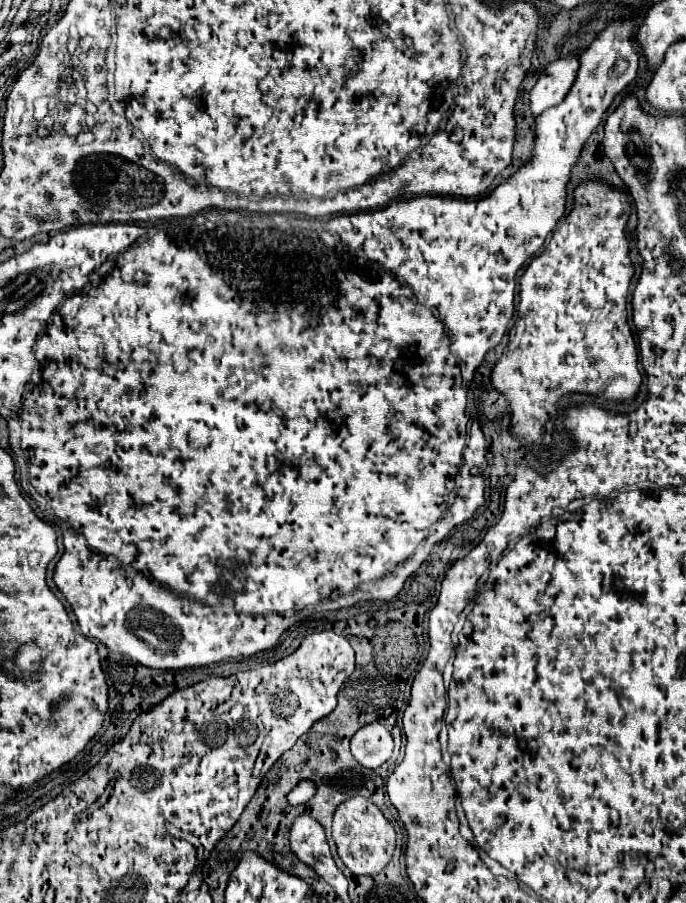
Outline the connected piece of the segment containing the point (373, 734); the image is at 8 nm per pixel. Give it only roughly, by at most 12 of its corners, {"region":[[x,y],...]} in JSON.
{"region":[[380,723],[352,737],[354,759],[376,769],[392,755],[392,735]]}

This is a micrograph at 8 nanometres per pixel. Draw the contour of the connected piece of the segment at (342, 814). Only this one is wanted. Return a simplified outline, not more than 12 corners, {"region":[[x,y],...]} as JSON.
{"region":[[370,799],[336,807],[332,837],[354,875],[380,873],[394,827]]}

